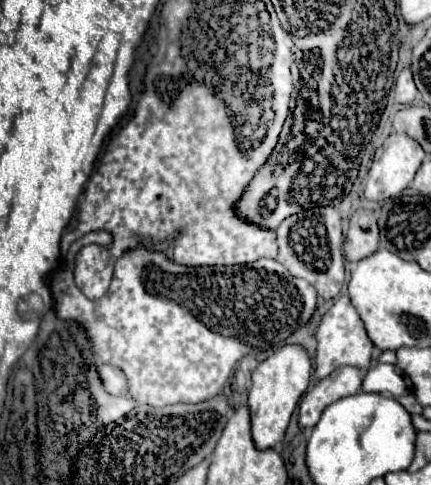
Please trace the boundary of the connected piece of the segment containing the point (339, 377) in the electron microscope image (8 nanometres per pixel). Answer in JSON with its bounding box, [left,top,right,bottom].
[298,367,362,429]

